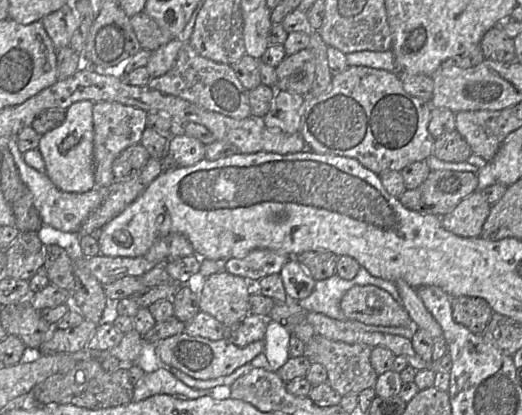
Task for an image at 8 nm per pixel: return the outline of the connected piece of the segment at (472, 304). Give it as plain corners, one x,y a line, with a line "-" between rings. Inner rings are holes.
453,297
451,307
454,321
478,335
484,333
494,314
489,303
481,297

